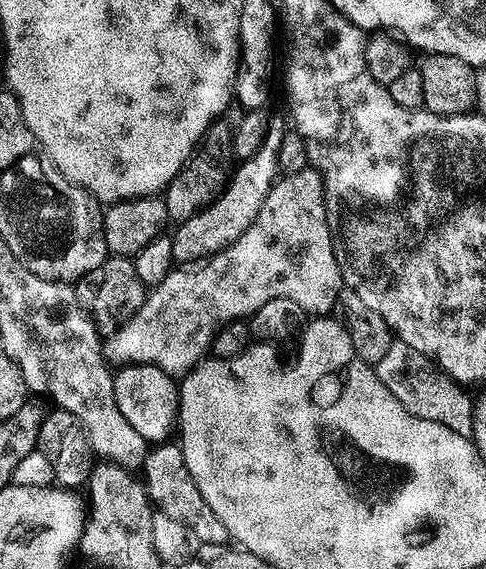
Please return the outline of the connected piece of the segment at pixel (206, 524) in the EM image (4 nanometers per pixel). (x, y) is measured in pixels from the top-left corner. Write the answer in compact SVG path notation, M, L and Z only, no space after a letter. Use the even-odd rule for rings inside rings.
M176 441L158 442L145 455L143 467L143 485L149 492L149 501L160 513L179 520L191 532L195 532L198 543L213 548L221 548L230 541L227 528L223 528L223 520L211 512L211 504L203 500L203 492L199 492L199 484L191 480L191 472L187 472L187 460L183 460L183 452ZM225 542L225 543L224 543Z

